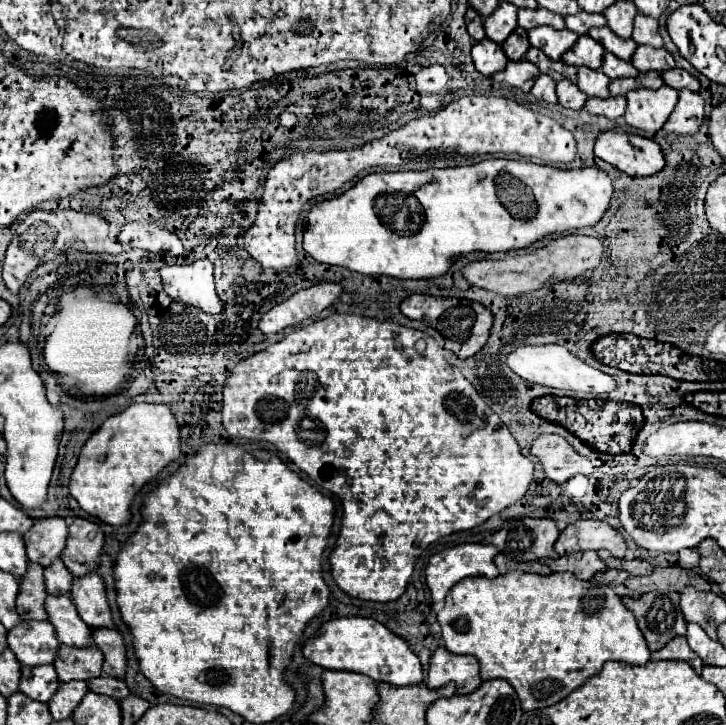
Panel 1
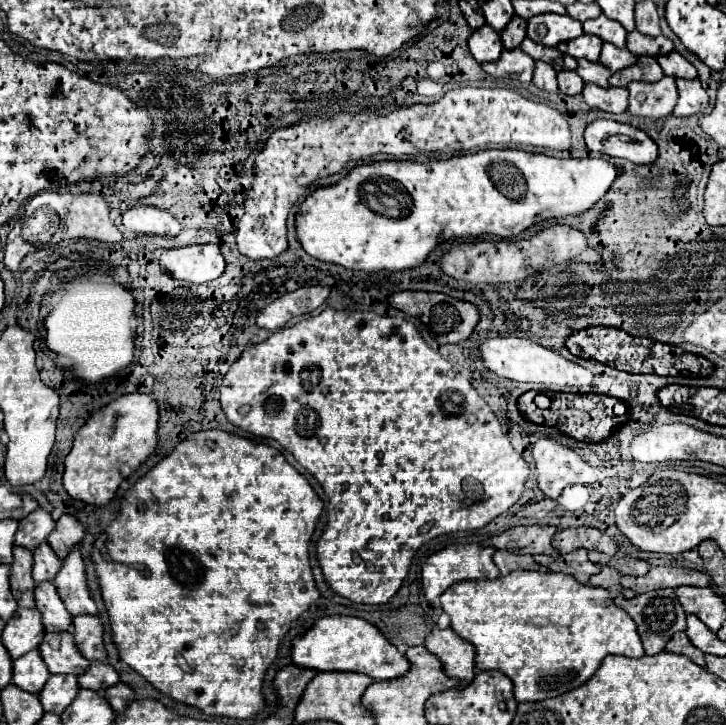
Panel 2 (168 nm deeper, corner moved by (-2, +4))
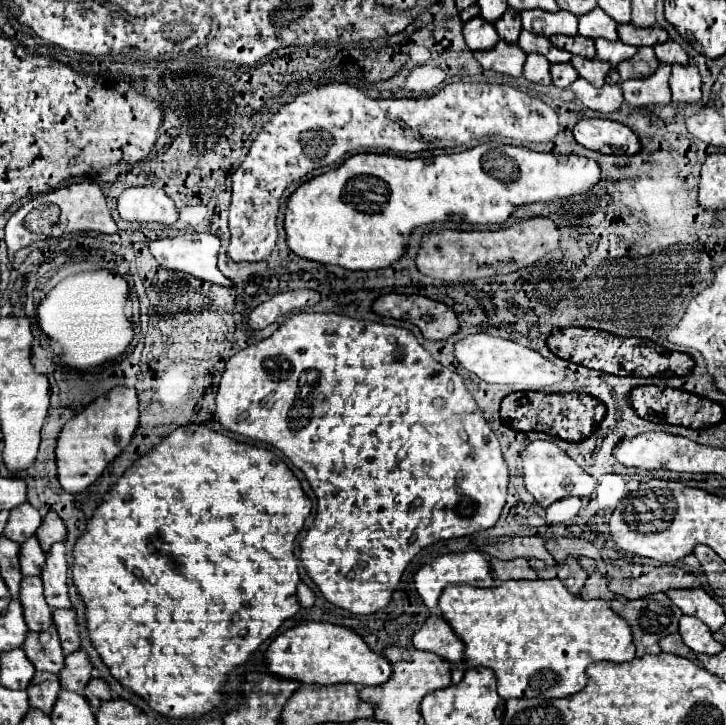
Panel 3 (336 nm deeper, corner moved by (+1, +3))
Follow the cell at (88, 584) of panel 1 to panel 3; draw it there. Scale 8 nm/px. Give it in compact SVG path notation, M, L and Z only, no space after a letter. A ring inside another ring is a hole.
M63 542L53 544L47 552L47 560L41 570L41 580L45 588L45 600L51 608L71 608L67 596L67 560Z

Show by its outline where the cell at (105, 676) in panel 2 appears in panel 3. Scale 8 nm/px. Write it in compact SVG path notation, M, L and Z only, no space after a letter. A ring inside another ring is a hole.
M77 650L77 652L65 654L65 666L57 676L63 690L83 694L85 684L91 680L91 672L93 672L93 666L87 654L83 650Z

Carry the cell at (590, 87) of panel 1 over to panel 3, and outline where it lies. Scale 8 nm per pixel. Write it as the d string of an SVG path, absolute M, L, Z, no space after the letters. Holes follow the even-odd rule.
M573 56L571 64L579 72L579 76L591 82L595 88L601 88L605 84L605 76L611 68L609 62L603 62L599 58L581 58L581 56Z

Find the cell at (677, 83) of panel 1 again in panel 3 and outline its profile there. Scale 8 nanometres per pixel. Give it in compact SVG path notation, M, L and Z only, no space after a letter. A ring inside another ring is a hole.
M667 40L663 44L657 44L653 46L655 50L655 56L659 62L665 62L665 64L687 64L687 52L679 46L679 42L675 40Z

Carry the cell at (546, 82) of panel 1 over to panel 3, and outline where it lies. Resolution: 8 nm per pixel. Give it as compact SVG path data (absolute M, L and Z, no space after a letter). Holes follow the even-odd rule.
M527 54L525 66L523 66L523 76L531 82L537 82L537 84L551 84L549 62L545 60L545 56Z

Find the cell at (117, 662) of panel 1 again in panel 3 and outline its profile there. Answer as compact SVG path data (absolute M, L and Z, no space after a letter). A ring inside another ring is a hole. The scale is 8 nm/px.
M53 610L53 624L57 626L61 648L65 654L79 650L79 630L75 622L75 612L69 610Z

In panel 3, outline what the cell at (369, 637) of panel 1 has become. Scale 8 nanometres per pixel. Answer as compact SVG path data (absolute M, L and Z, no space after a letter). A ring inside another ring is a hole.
M303 622L275 636L265 652L267 672L285 680L295 680L299 684L357 684L357 686L379 686L389 680L391 664L369 650L359 634L345 626L335 626L327 622Z

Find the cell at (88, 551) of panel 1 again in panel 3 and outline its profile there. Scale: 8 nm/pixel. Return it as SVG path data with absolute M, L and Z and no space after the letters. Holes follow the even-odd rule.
M47 512L47 514L43 516L43 522L41 522L41 526L37 528L35 536L37 536L43 552L47 552L47 550L51 548L51 544L65 540L67 530L65 530L65 524L63 524L63 520L59 518L57 512Z

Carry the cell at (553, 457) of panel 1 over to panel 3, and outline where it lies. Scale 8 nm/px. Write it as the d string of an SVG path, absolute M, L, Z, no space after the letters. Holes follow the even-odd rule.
M535 440L523 450L523 478L525 478L525 488L531 492L531 496L537 500L539 506L547 508L557 500L569 498L569 496L589 496L597 482L593 476L589 476L573 458L569 458L559 446L547 440Z

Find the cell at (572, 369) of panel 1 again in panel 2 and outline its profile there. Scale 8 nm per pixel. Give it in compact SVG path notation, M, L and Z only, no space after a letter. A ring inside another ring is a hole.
M496 337L488 339L484 345L480 345L482 361L488 369L498 373L500 377L514 379L514 381L530 381L530 383L542 383L552 387L566 387L566 385L592 385L594 373L564 359L554 349L546 349L530 339L520 337Z

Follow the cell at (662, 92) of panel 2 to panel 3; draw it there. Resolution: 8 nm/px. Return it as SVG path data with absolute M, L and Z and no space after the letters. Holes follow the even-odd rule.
M659 64L659 68L647 78L635 78L635 80L621 82L623 96L631 106L667 104L671 102L669 76L671 76L671 66Z

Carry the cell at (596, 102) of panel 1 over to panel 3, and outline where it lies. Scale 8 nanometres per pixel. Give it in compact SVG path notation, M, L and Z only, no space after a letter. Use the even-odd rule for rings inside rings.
M577 78L569 88L583 102L585 108L591 108L603 114L615 112L623 104L623 92L619 84L617 86L605 84L603 88L593 88L585 78Z

